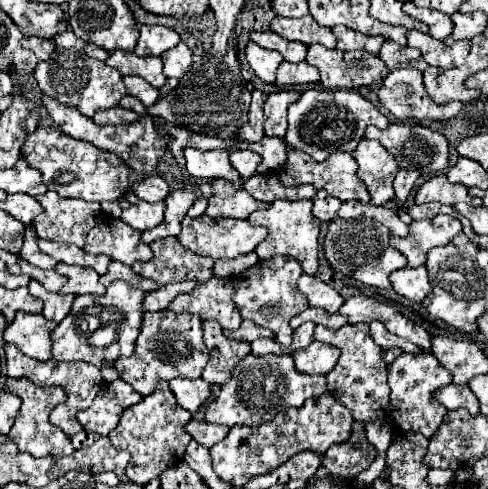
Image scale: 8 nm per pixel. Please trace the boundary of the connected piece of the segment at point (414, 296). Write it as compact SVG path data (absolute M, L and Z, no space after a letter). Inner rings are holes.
M406 266L402 270L396 270L390 274L390 282L392 282L392 288L400 296L414 300L414 302L424 300L432 292L432 286L430 286L430 280L428 280L424 266L418 266L418 268Z

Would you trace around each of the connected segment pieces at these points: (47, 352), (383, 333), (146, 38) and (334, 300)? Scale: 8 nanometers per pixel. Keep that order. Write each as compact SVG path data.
M18 312L18 316L4 330L4 340L16 344L26 356L34 360L52 358L52 340L50 334L56 328L56 322L44 320L42 314Z
M374 320L369 326L370 335L381 348L384 348L385 351L397 347L400 348L402 352L420 352L420 348L418 348L416 344L410 344L408 340L389 332L382 322Z
M140 26L140 38L136 44L138 56L160 56L162 52L174 48L180 42L178 32L174 32L168 26Z
M303 273L297 282L298 289L308 294L308 304L314 308L322 308L326 312L338 312L338 308L344 304L344 298L338 290L328 286L326 282L318 280L316 276L306 276Z

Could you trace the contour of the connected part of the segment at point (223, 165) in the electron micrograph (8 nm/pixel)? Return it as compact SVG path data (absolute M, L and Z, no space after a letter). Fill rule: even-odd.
M184 148L184 158L186 158L186 170L194 178L224 178L232 184L242 182L236 168L230 164L226 150Z

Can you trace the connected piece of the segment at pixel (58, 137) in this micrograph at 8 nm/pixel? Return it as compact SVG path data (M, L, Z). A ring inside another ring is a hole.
M38 128L24 140L22 152L26 162L42 172L48 190L58 192L62 198L82 198L86 202L114 202L122 198L130 186L128 168L112 152L102 152L84 140L74 140L58 128Z

